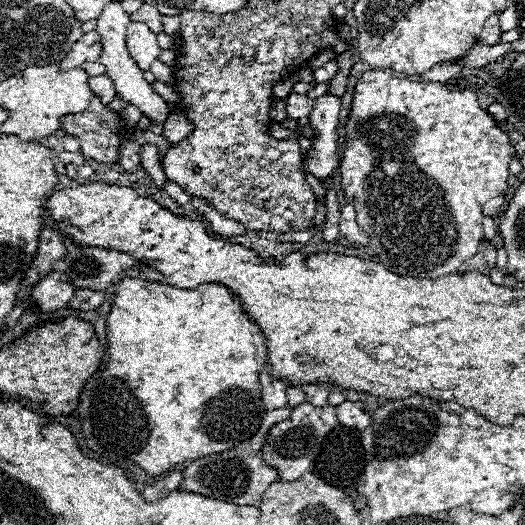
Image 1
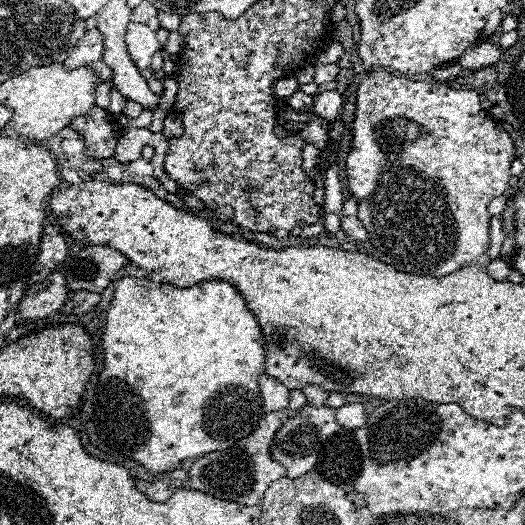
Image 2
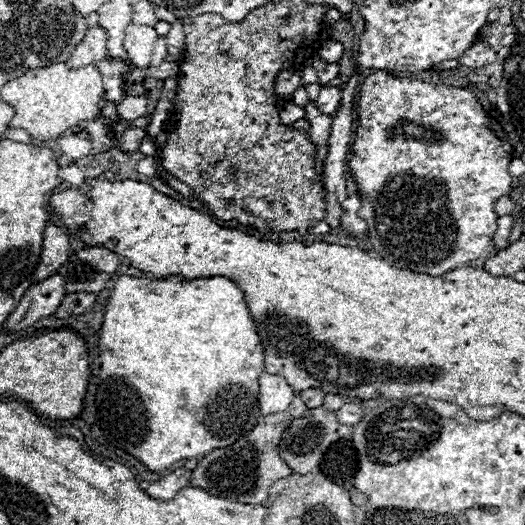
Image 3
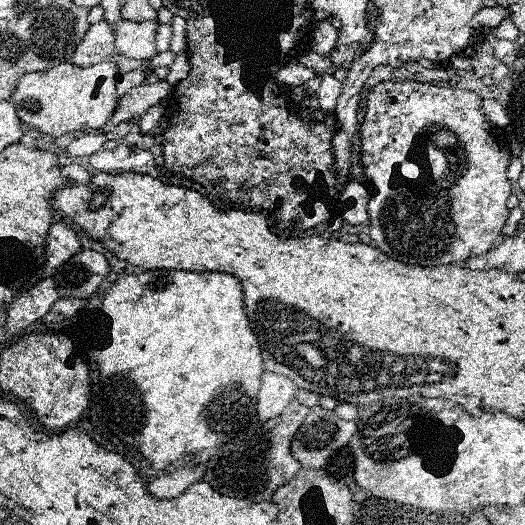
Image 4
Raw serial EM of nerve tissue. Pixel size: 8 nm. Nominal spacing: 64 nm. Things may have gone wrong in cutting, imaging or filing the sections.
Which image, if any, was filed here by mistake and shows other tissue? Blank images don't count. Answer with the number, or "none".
none

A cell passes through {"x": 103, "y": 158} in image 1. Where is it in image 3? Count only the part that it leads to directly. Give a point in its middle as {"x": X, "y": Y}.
{"x": 100, "y": 135}

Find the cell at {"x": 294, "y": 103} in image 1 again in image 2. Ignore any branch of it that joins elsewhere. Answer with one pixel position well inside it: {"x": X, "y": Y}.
{"x": 300, "y": 102}

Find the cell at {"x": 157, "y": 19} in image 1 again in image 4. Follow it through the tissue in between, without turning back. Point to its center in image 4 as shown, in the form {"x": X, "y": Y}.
{"x": 137, "y": 9}

